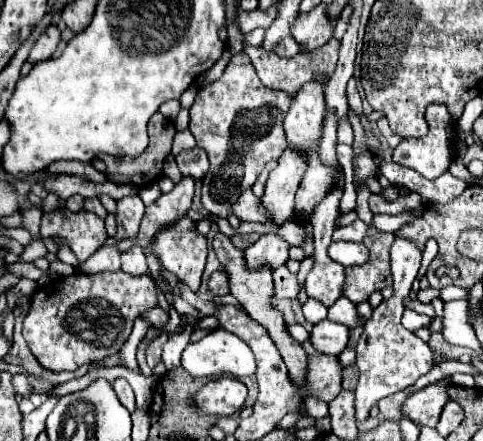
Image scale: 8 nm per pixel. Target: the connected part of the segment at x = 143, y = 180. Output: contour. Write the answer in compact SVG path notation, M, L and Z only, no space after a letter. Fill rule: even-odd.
M156 112L150 122L148 122L148 134L150 134L150 144L144 150L144 154L132 158L132 162L128 162L128 158L106 158L106 162L112 162L112 166L108 164L106 174L108 180L118 182L118 184L134 184L134 186L144 186L144 184L152 184L158 180L158 176L162 176L162 164L166 160L166 156L170 154L172 148L172 138L176 134L174 124L164 118L160 112Z

